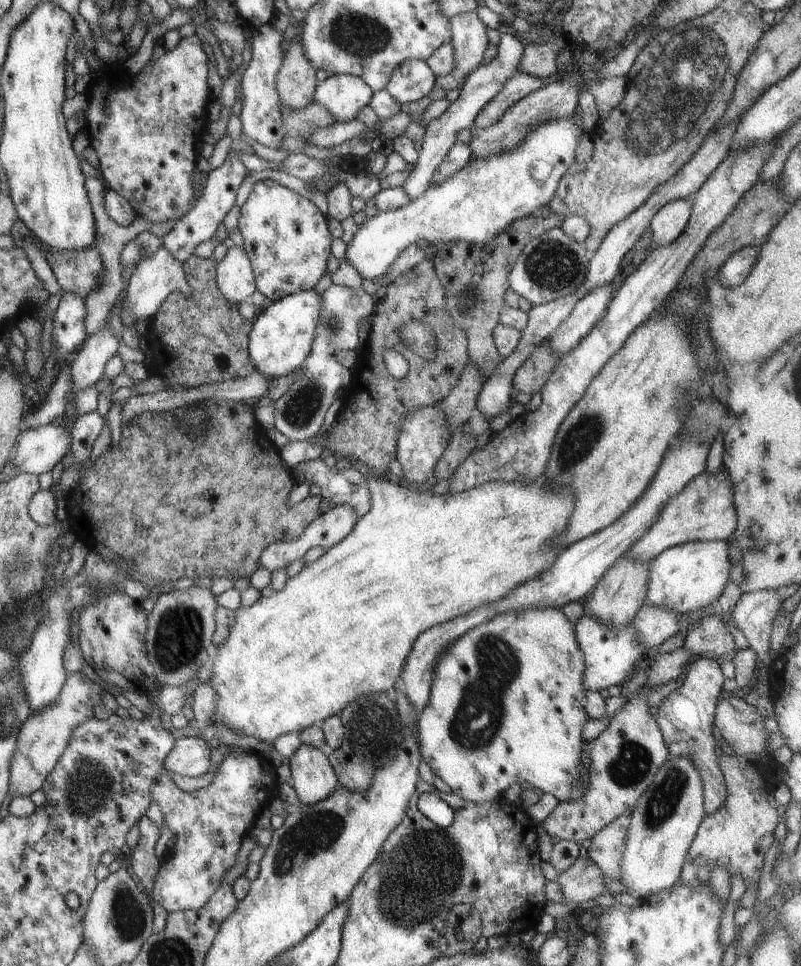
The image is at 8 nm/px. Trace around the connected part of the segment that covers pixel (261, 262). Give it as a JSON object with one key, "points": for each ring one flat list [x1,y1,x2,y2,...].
{"points":[[272,179,259,180,253,185,253,189,250,192,246,202,244,202,241,207,241,213,239,216,239,230,242,234,242,238,244,239,244,250,245,253,249,256,251,260,251,265,253,268,253,273,255,276,257,290,259,290,266,298,267,303,280,300,282,297,291,295,292,293,298,291,305,291,314,289,318,280,322,278,325,274,327,274,326,262,330,255,332,254,330,251,330,244,332,244,332,234,328,229,328,216,323,214,318,207,316,207,308,198,288,189,288,187,284,187,273,181]]}

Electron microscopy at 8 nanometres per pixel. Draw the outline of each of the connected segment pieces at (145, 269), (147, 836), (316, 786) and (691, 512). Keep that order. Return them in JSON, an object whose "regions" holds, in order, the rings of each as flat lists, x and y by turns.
{"regions":[[[162,244,152,255,143,259,133,268,132,274,126,281,124,288,124,299,122,300,121,316,126,327,134,327,137,320,149,321,158,312,160,305,166,297,174,291,188,294,191,286,188,284,186,275,186,264,182,264]],[[146,815,138,821,138,826,140,829,138,843,126,852,130,855,132,870,138,876,147,894,153,892,156,876,162,863,155,854,155,846,161,828]],[[301,743,289,758,291,785,301,804,313,805,323,801,340,786,327,754,326,749,317,749]],[[724,468,714,473,704,471,666,503,650,530,635,541,624,555,642,562,650,561,663,550,688,541,728,540,732,538,736,527,737,512,729,472]]]}

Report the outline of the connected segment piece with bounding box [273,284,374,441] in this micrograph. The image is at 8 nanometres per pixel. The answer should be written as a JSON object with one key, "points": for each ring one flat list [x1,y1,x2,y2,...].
{"points":[[331,285,321,294,322,308,316,321,315,337,312,343,312,348,304,359,295,374,294,379,290,383,290,386,286,389,286,392,282,396,274,401,274,416,275,416,275,428,282,434,285,434,290,441,301,441,317,434,322,426,323,422,329,421,331,414,337,404,340,394,344,389,352,383,351,371,342,366,338,360,336,360,335,352,338,350,352,350,358,347,358,326,362,319,366,319,374,311,374,300,372,295,368,295,360,287,354,290,342,285]]}

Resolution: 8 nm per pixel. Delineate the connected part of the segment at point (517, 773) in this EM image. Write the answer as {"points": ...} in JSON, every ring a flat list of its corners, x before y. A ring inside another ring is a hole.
{"points":[[528,607,521,611,508,611,494,615,489,621,467,630,462,636,454,639,448,652,438,660,428,704,416,720,419,729,416,737,419,741,421,757,429,764,433,773,450,786,452,793,475,803,496,799,516,782,519,784,528,782,534,788,538,787,544,793,554,795,559,802,580,798,588,788,588,778,584,780,580,778,582,776,582,762,580,762,582,760,582,728,589,720,586,712,583,711,587,693,583,687,584,669,585,662,576,638,575,624,568,620,561,609]]}

